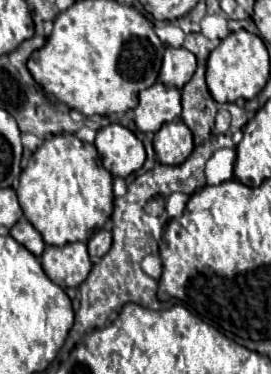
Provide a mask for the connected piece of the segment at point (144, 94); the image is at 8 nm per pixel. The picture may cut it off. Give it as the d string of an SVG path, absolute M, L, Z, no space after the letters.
M155 83L139 93L139 105L135 107L135 125L143 133L155 133L161 125L181 115L181 93L175 87Z

